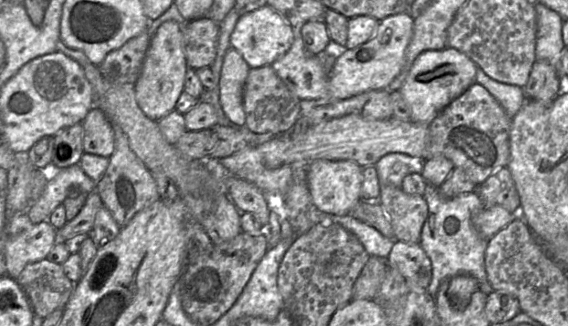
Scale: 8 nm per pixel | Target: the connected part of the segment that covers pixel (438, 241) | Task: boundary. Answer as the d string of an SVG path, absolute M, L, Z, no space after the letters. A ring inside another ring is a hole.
M427 184L423 198L428 205L428 217L422 227L419 245L431 261L432 277L427 287L431 296L435 296L441 282L452 276L465 274L474 277L486 294L490 292L484 264L488 240L483 238L473 224L473 217L485 204L477 192L462 193L453 198L444 198L438 187Z

